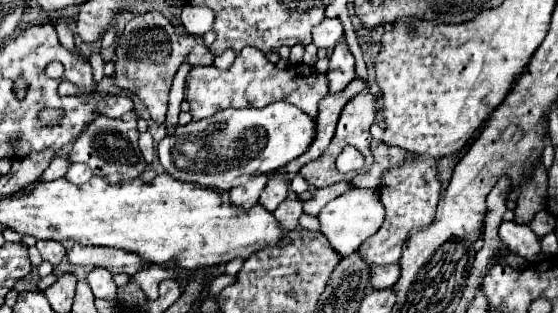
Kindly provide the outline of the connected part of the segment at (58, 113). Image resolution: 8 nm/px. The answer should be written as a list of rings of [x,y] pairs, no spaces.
[[[43,109],[43,111],[39,113],[39,121],[41,121],[43,125],[53,125],[53,123],[61,121],[63,117],[65,117],[65,113],[63,113],[61,109]]]

